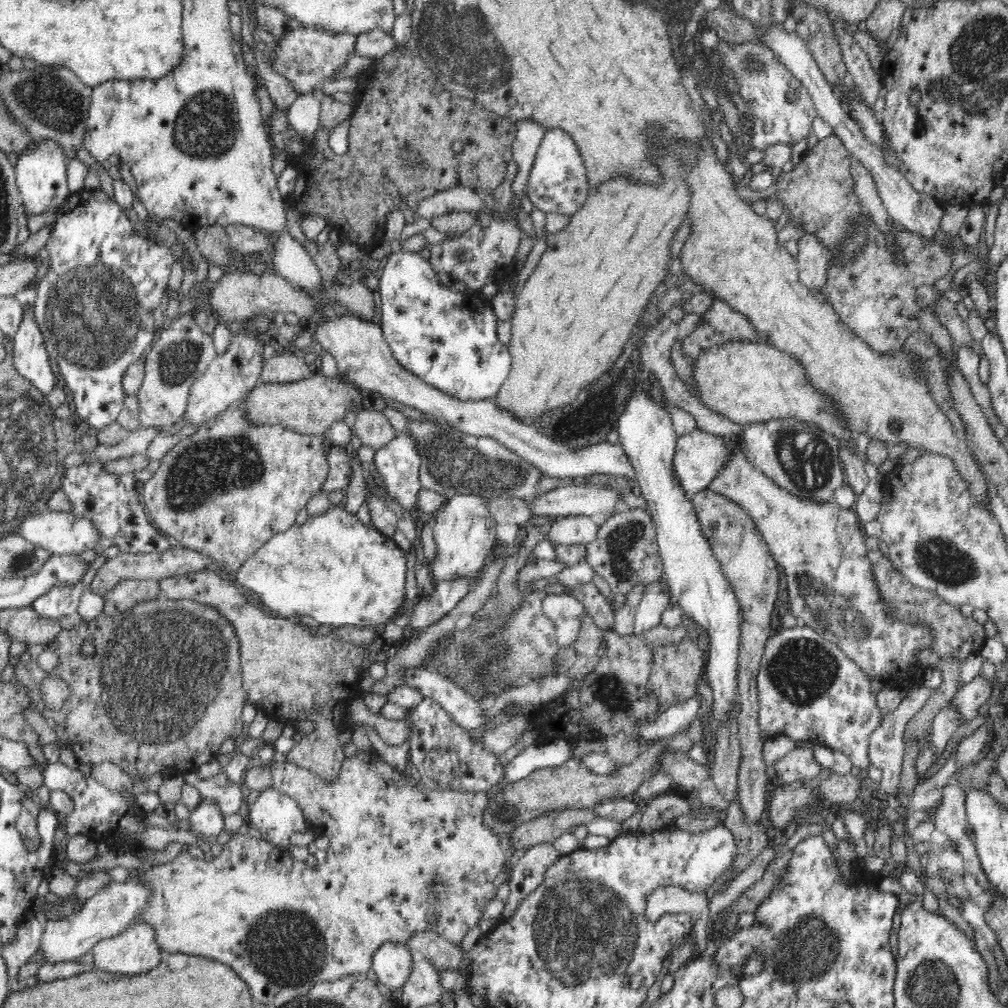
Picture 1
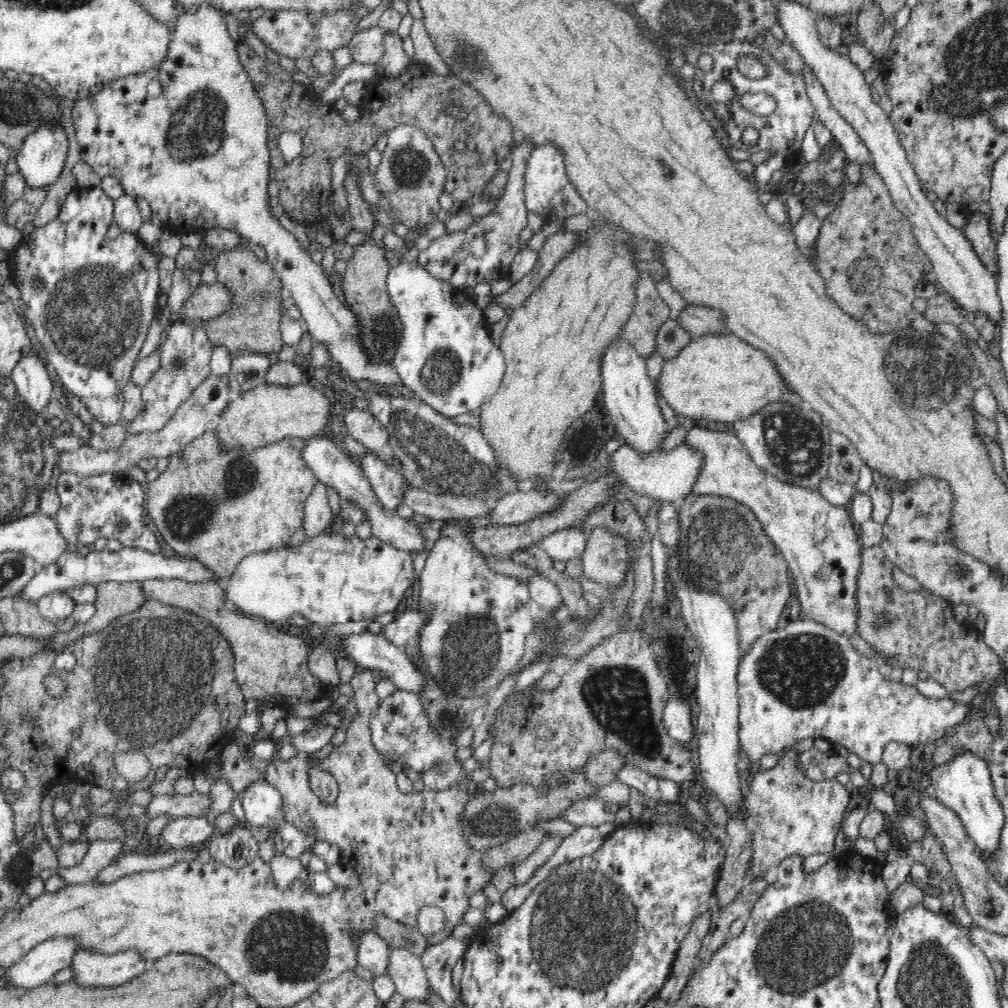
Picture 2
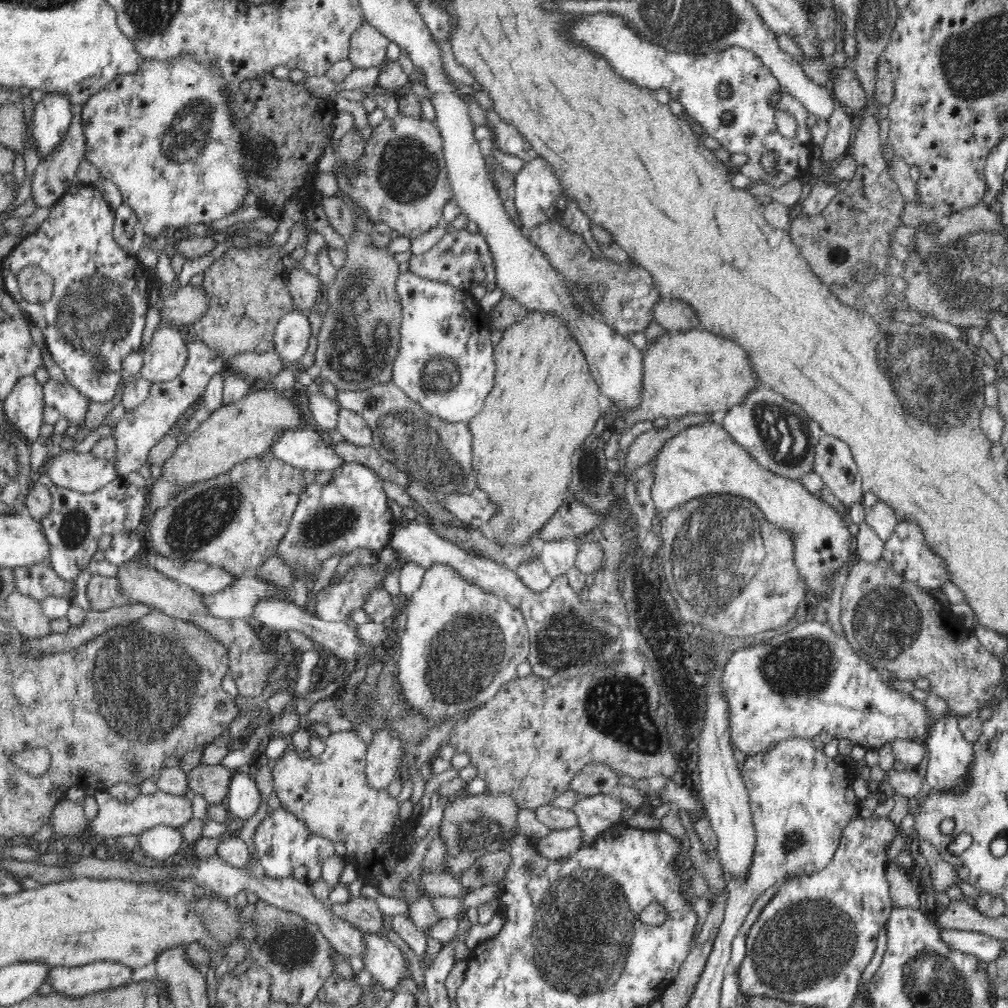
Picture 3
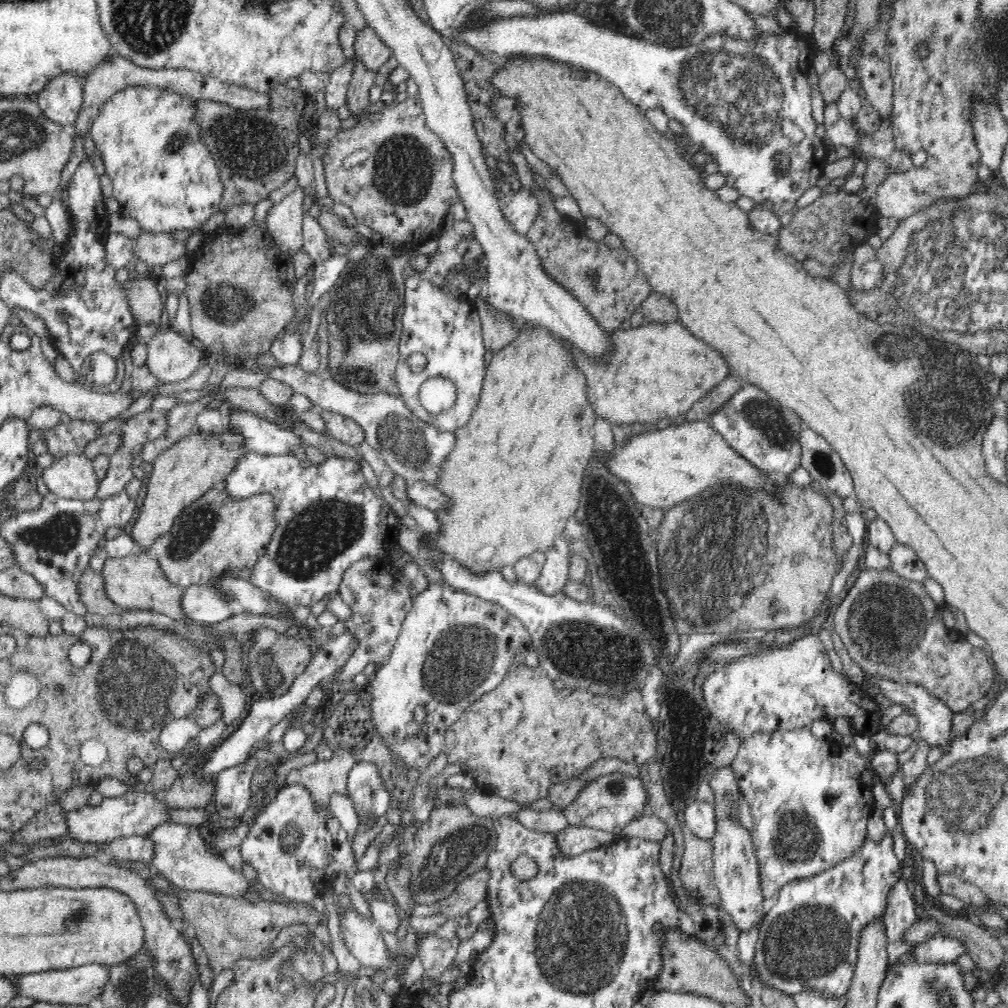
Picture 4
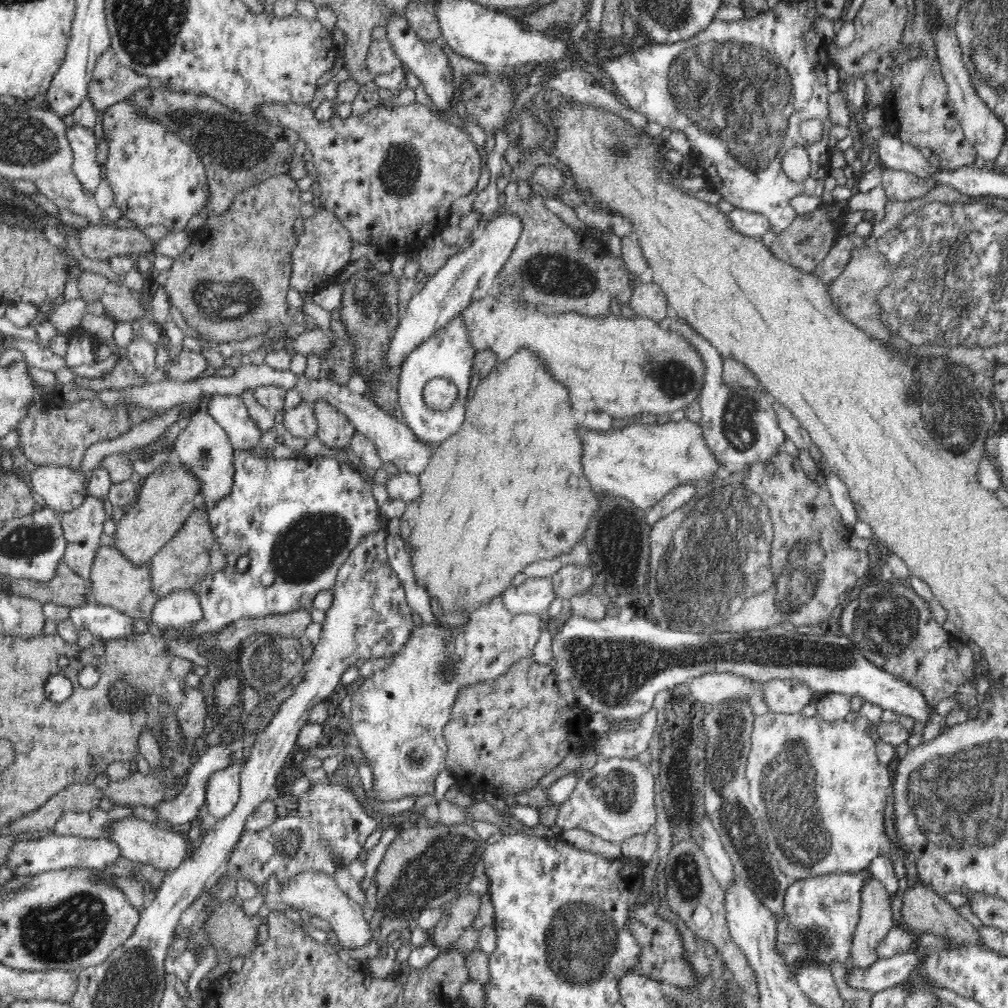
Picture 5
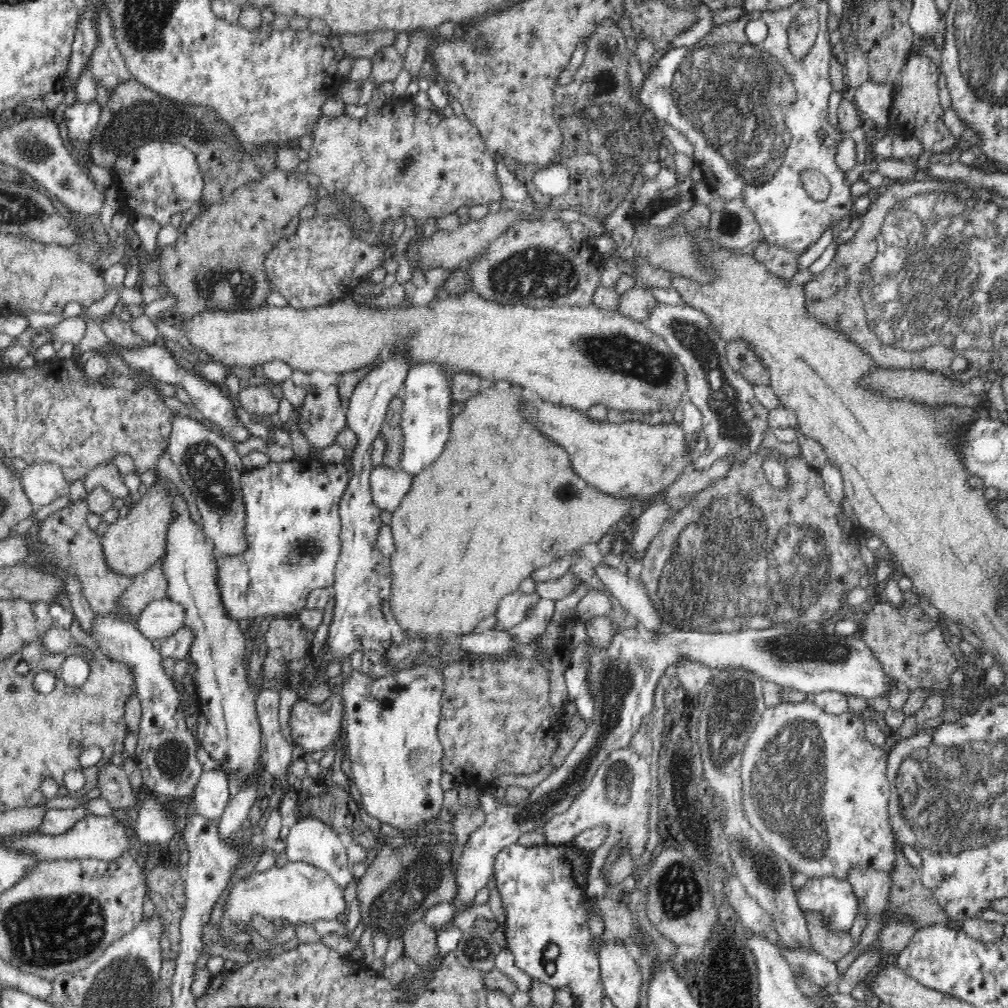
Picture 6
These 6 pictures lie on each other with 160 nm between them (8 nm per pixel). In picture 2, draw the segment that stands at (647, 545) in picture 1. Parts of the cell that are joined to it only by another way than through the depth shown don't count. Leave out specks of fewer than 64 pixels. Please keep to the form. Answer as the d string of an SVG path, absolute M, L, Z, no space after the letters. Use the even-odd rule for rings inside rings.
M603 526L594 528L588 534L584 552L582 575L594 582L617 587L625 581L627 564L629 563L629 542L619 534L610 534Z

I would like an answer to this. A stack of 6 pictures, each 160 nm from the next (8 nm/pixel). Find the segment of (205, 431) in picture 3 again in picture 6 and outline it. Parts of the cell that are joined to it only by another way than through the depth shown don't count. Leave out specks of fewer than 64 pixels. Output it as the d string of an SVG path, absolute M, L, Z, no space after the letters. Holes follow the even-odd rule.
M156 481L136 504L129 504L125 517L117 517L108 524L101 536L101 547L109 569L120 576L135 577L156 564L165 553L167 530L173 519L173 508L165 484Z

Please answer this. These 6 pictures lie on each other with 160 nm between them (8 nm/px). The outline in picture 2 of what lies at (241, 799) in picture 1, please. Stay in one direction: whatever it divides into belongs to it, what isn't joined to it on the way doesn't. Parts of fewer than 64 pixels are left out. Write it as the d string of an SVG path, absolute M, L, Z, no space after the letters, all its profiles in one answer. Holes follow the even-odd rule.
M194 791L189 795L174 793L168 795L154 795L151 802L146 807L145 814L148 818L156 818L162 814L168 814L173 818L184 818L188 816L205 816L211 807L211 792L203 795Z

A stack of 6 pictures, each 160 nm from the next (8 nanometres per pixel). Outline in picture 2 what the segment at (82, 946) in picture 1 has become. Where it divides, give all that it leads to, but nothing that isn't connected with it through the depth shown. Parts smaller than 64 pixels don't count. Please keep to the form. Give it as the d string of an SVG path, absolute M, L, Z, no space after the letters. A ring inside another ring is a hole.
M54 936L44 940L8 969L4 978L7 987L26 990L49 983L58 970L71 966L72 956L77 952L75 938Z

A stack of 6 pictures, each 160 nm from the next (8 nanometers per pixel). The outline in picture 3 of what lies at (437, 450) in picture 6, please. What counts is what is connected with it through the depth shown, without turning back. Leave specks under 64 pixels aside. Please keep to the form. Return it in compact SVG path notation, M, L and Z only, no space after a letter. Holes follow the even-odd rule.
M411 271L396 278L396 295L402 305L399 351L393 362L392 381L416 401L424 411L448 422L468 423L480 413L488 393L495 385L495 347L490 341L489 317L469 291L428 280Z

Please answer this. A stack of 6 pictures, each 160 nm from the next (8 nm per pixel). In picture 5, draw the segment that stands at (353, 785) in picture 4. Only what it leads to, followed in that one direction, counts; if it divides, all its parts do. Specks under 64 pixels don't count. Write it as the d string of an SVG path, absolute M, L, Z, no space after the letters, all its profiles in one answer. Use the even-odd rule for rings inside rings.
M327 780L317 781L305 799L296 801L296 812L286 810L286 816L278 815L276 822L264 832L242 832L224 870L226 876L250 878L259 887L268 882L272 873L280 886L284 886L291 876L309 870L324 871L334 876L340 863L346 867L359 857L366 838L379 826L376 815L372 817L370 805L361 800L359 794L356 796L352 789L333 785Z

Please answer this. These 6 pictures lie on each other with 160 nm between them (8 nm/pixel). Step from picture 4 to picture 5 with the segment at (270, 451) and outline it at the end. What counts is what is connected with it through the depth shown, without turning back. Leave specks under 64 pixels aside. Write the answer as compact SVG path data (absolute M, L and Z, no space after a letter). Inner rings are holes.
M212 395L201 408L227 432L235 450L250 451L260 444L263 431L251 419L240 396Z

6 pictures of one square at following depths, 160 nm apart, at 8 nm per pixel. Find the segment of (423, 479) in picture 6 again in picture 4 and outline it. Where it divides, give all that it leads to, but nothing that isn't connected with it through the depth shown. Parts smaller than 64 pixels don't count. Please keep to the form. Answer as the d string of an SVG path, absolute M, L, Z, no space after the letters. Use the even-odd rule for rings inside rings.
M533 324L518 332L516 338L500 349L500 352L493 353L491 362L485 370L479 397L470 420L455 430L455 448L443 463L442 478L436 487L448 497L450 504L449 507L435 512L441 529L433 537L427 536L427 540L430 543L436 543L438 549L442 549L448 557L458 560L459 564L470 568L471 572L482 573L492 572L492 570L498 572L504 566L513 566L520 558L530 556L532 552L545 552L553 546L556 536L564 528L569 529L575 522L580 496L582 496L583 471L593 465L595 451L593 424L597 414L588 403L586 376L579 372L571 353L563 346L563 340L548 328Z

